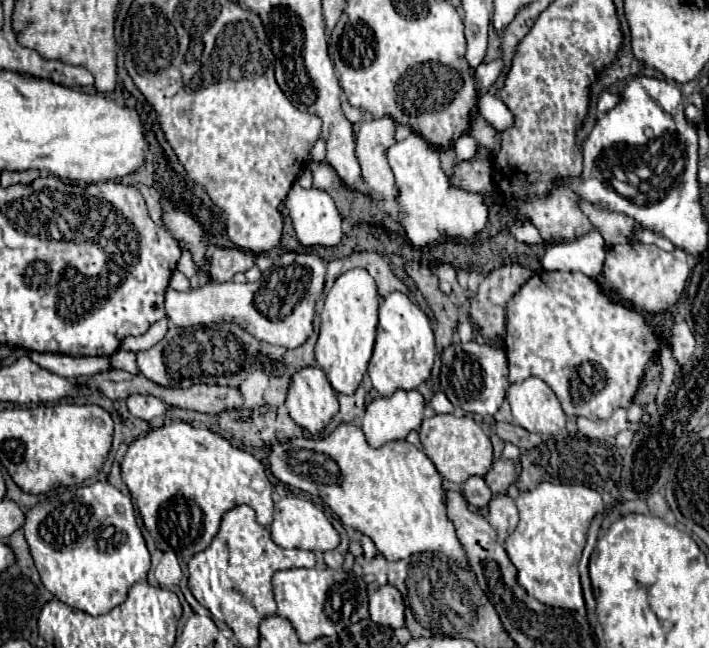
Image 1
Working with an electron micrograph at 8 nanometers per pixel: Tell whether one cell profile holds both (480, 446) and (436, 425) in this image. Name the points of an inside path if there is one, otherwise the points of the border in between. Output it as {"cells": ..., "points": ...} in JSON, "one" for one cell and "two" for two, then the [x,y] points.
{"cells":"one","points":[[480,435]]}

